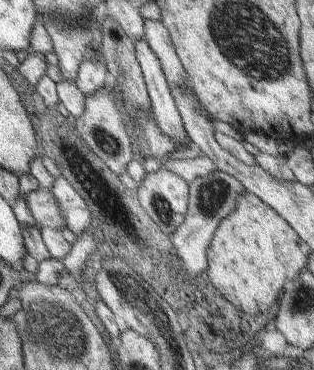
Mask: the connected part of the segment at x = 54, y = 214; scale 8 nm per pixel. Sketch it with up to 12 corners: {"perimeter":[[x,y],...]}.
{"perimeter":[[40,187],[25,201],[41,229],[67,227],[51,189]]}

